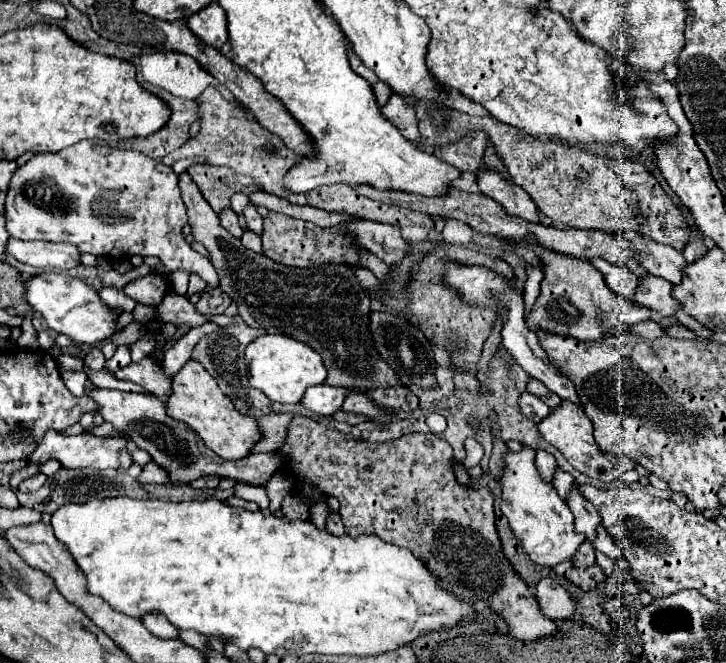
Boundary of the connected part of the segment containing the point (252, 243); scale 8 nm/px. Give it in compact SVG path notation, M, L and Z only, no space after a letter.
M245 231L245 234L243 234L240 240L246 249L256 252L257 254L262 253L261 236L258 236L251 231Z

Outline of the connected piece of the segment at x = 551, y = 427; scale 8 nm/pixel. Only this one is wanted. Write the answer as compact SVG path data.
M562 400L562 404L558 408L552 410L552 414L548 414L548 418L542 418L538 424L538 432L540 436L550 442L552 446L556 446L564 458L582 474L598 480L598 482L614 482L620 474L624 474L626 470L634 468L636 464L626 458L626 456L620 456L620 460L616 456L610 456L610 454L600 454L598 448L596 448L596 442L594 442L594 436L592 436L592 422L586 418L584 410L580 406L576 406L574 402L566 402Z

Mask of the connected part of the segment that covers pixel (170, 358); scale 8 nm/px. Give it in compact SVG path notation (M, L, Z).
M206 322L204 326L200 328L192 328L188 330L184 336L180 336L178 340L164 340L164 344L172 344L172 346L164 346L164 360L162 360L162 368L168 376L174 376L192 356L192 350L196 346L196 342L208 334L208 332L214 332L221 327L218 324L212 324L212 322Z

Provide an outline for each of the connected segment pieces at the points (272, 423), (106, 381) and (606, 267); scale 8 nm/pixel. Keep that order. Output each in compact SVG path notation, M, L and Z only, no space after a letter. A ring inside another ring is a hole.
M270 414L264 418L264 422L258 422L258 430L262 434L262 440L252 448L252 454L256 452L274 452L284 440L284 432L290 424L292 416L290 414Z
M84 366L84 372L88 374L88 378L92 380L94 386L100 386L100 388L118 388L118 390L128 390L128 392L142 392L142 394L148 394L148 392L142 390L142 386L132 384L132 382L124 382L124 380L118 380L118 378L112 378L112 374L106 372L106 370L90 372L90 370Z
M596 258L596 262L592 262L592 266L596 270L600 270L600 274L606 280L606 284L618 296L622 296L626 300L634 300L634 288L638 286L638 276L636 274L632 274L628 268L612 266L612 262L604 262L602 258Z

